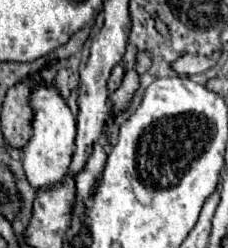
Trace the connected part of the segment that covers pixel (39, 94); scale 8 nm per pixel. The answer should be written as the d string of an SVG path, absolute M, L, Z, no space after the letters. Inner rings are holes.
M53 83L49 87L37 87L33 91L31 107L35 111L33 137L23 147L23 169L31 187L43 189L61 183L69 171L71 157L75 151L75 117L71 115L67 103L59 97Z

